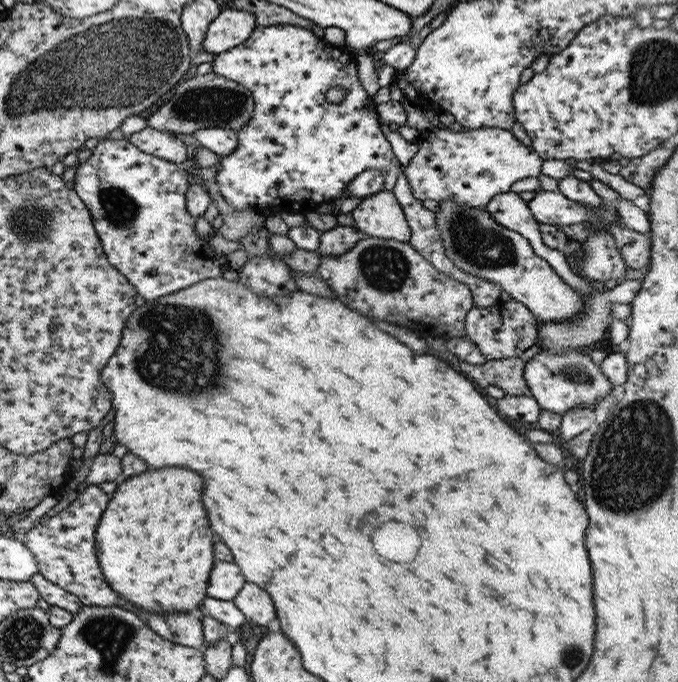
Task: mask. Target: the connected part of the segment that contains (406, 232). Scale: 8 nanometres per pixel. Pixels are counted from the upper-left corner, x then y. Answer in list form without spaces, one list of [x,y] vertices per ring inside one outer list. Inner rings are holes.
[[[393,191],[364,197],[351,213],[358,230],[370,237],[403,243],[411,239],[410,226]]]

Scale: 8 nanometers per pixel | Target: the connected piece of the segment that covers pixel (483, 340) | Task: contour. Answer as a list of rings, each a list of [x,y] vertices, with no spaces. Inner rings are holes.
[[[498,300],[489,307],[472,307],[466,315],[465,334],[472,339],[486,360],[518,357],[536,343],[540,321],[521,302]]]

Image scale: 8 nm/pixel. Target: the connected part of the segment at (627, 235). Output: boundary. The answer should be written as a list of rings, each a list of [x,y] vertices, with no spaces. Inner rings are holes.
[[[608,226],[628,268],[640,269],[650,263],[651,242],[648,233],[639,233],[624,226]]]

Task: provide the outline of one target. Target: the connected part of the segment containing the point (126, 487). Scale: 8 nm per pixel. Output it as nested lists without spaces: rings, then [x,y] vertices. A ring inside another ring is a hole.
[[[156,468],[156,470],[144,471],[128,479],[119,480],[118,488],[109,500],[110,508],[106,507],[106,516],[102,516],[102,528],[98,528],[98,544],[102,544],[102,568],[106,568],[106,576],[110,576],[110,587],[121,594],[131,604],[155,614],[166,612],[196,613],[197,607],[206,600],[206,588],[209,588],[208,578],[212,575],[214,567],[214,534],[210,530],[210,522],[202,504],[202,492],[204,492],[204,480],[198,472],[192,472],[190,468]]]

